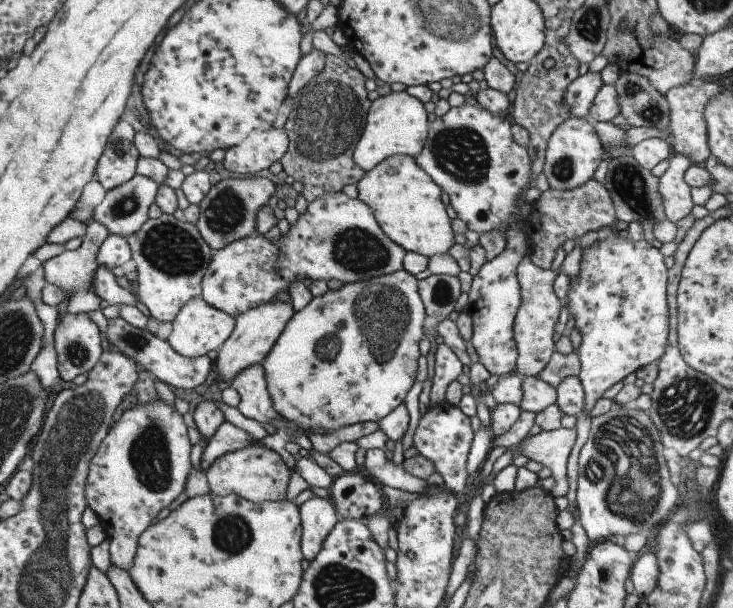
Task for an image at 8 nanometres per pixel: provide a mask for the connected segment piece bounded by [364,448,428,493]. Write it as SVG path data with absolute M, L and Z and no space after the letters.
M383 448L367 450L364 465L366 470L378 479L381 486L391 486L408 492L427 491L428 484L425 480L408 474L401 464L395 465L392 460L387 460Z

